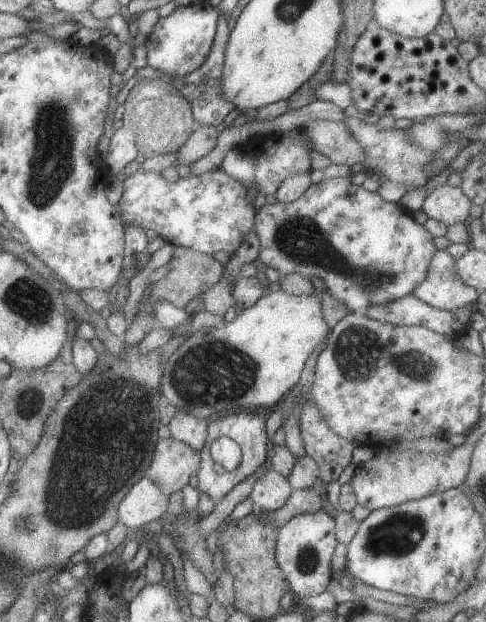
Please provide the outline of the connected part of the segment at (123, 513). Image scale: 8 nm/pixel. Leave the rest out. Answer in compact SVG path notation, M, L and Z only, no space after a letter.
M143 477L129 488L117 507L117 520L127 528L143 527L149 521L163 517L169 497L161 489Z

